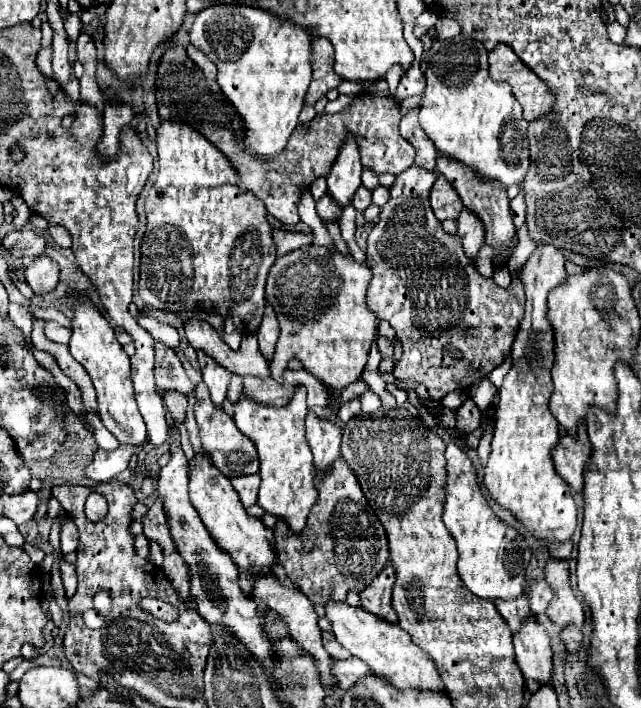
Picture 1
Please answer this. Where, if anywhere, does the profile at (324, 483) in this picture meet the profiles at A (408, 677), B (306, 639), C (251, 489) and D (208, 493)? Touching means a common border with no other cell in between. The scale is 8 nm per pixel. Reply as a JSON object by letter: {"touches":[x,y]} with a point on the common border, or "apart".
{"A":{"touches":[334,600]},"B":{"touches":[305,596]},"C":"apart","D":{"touches":[274,545]}}

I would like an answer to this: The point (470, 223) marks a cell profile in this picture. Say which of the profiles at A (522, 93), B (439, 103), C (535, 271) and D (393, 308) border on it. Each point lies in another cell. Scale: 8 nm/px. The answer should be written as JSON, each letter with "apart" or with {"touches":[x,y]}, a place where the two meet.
{"A":"apart","B":"apart","C":"apart","D":{"touches":[463,248]}}

